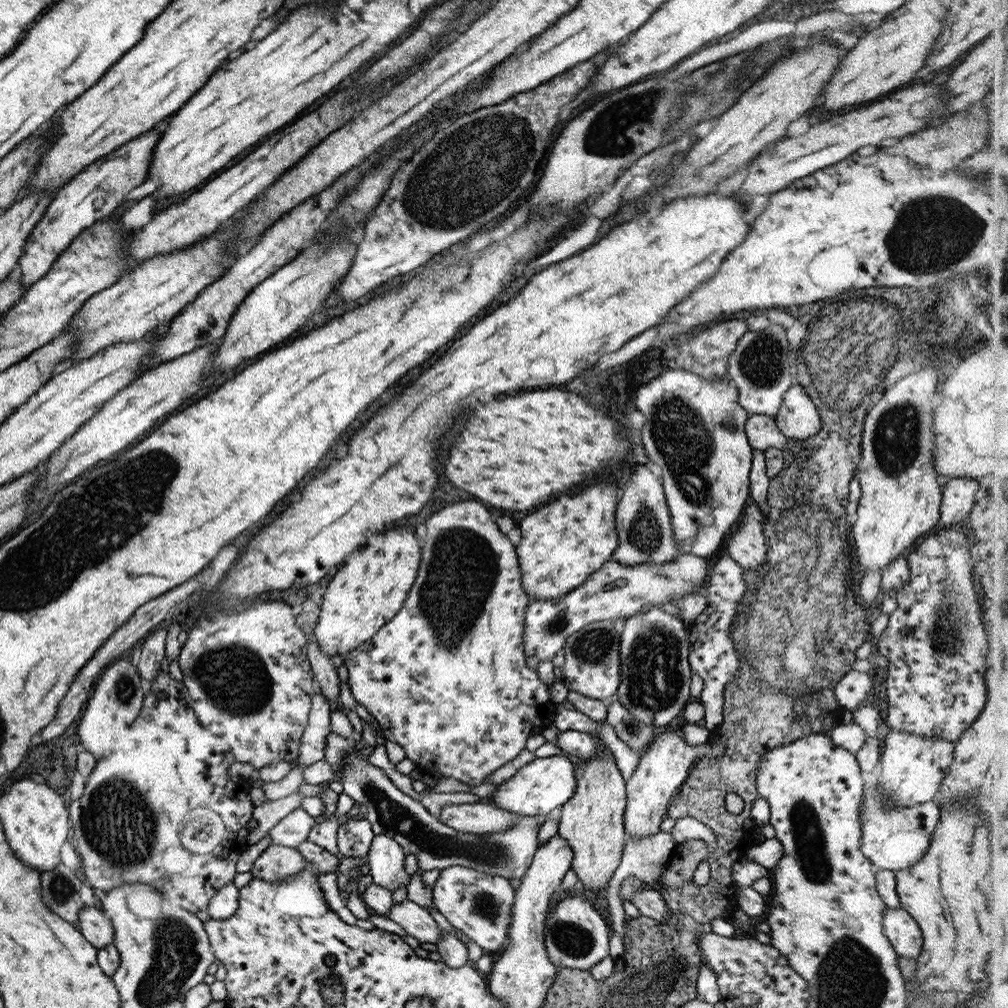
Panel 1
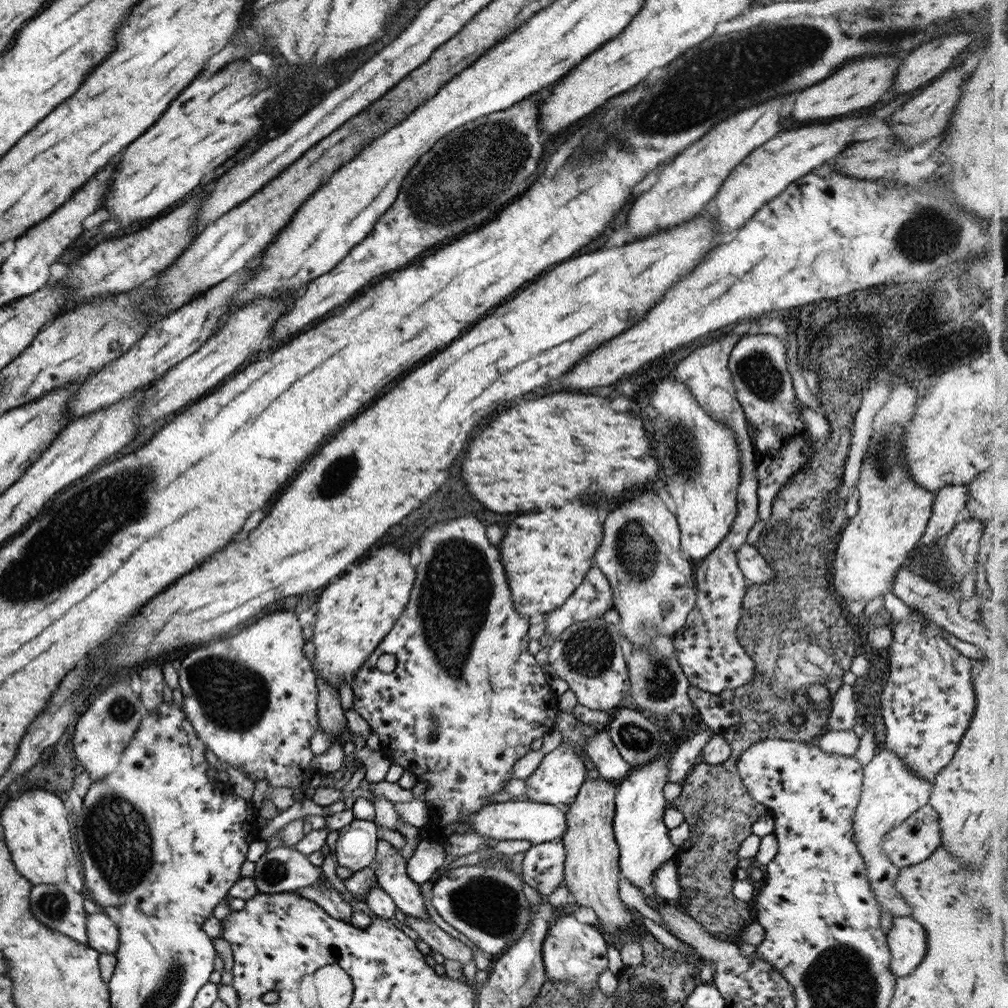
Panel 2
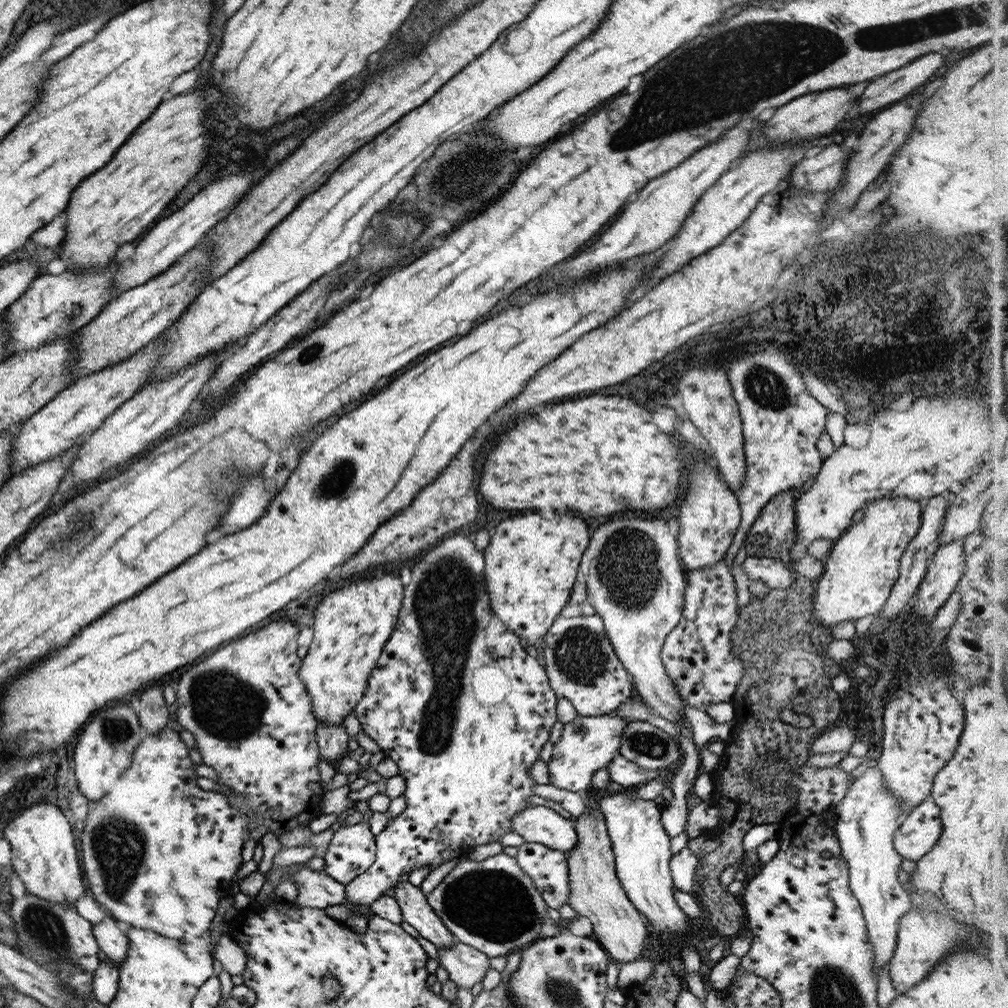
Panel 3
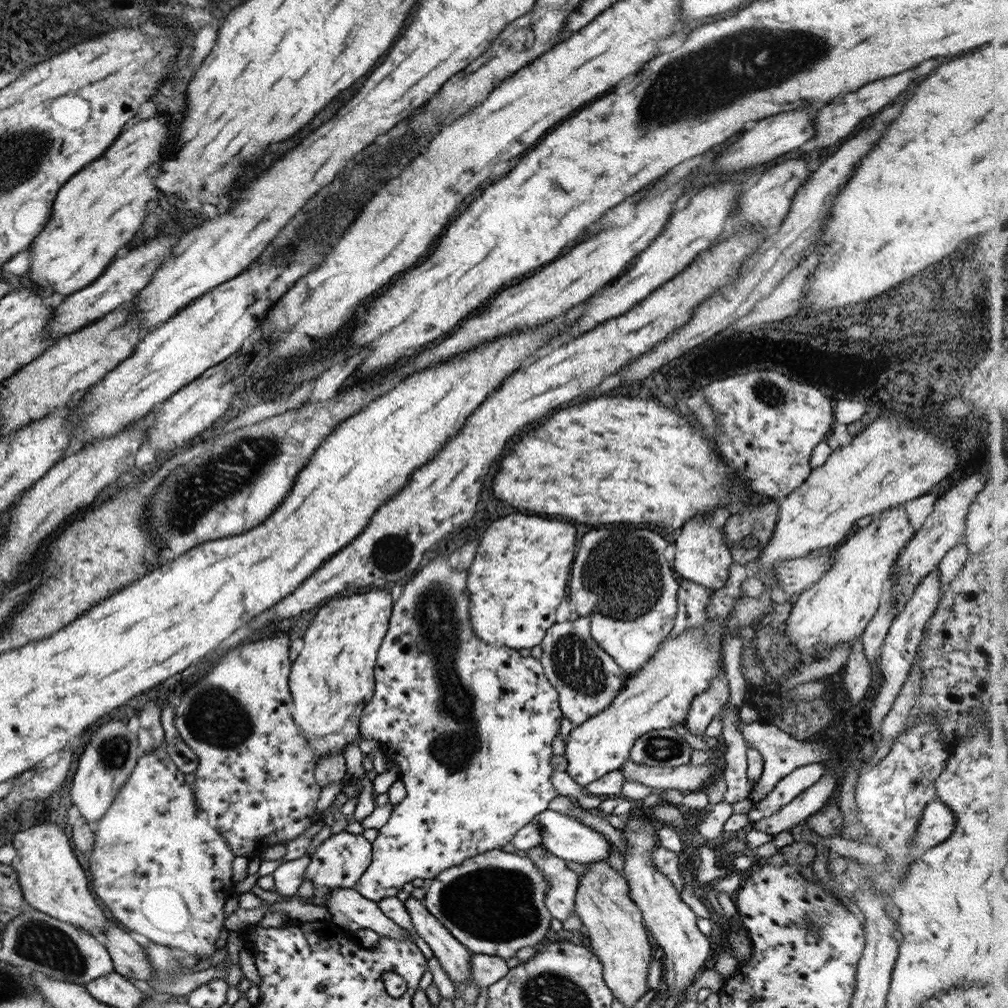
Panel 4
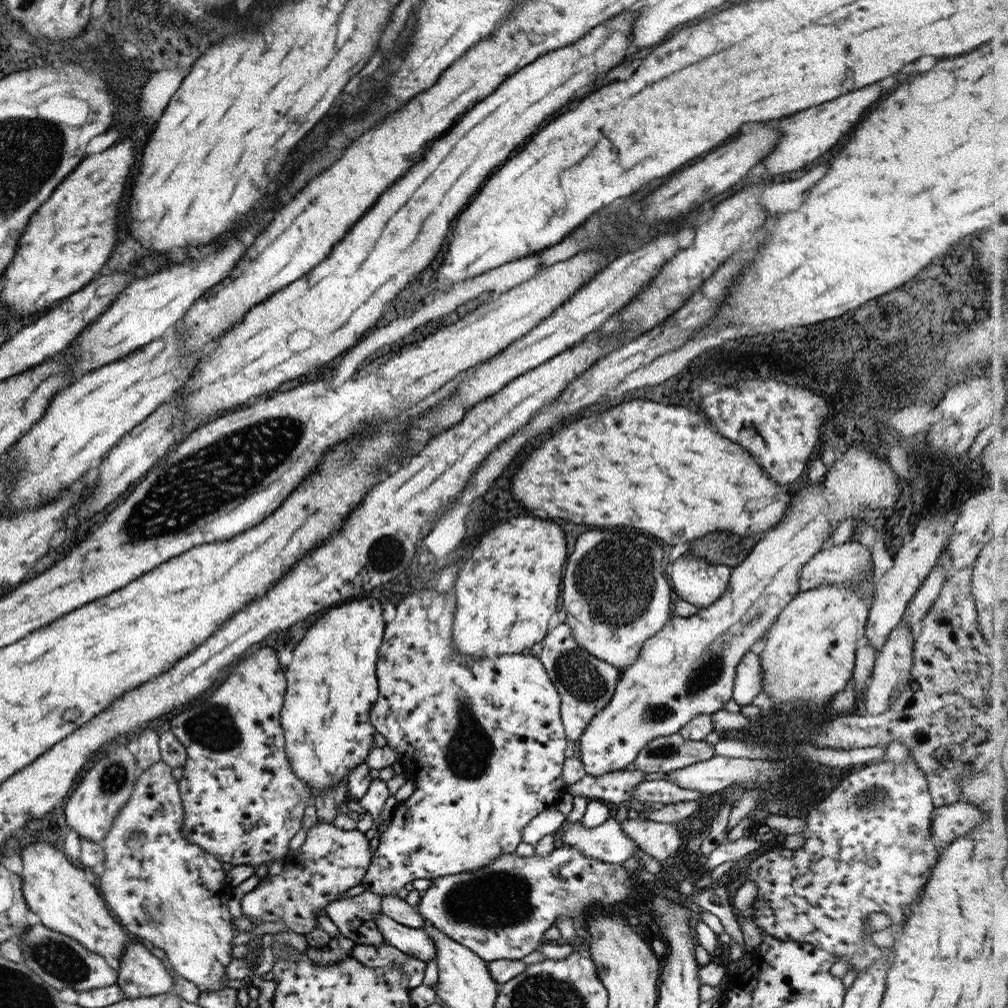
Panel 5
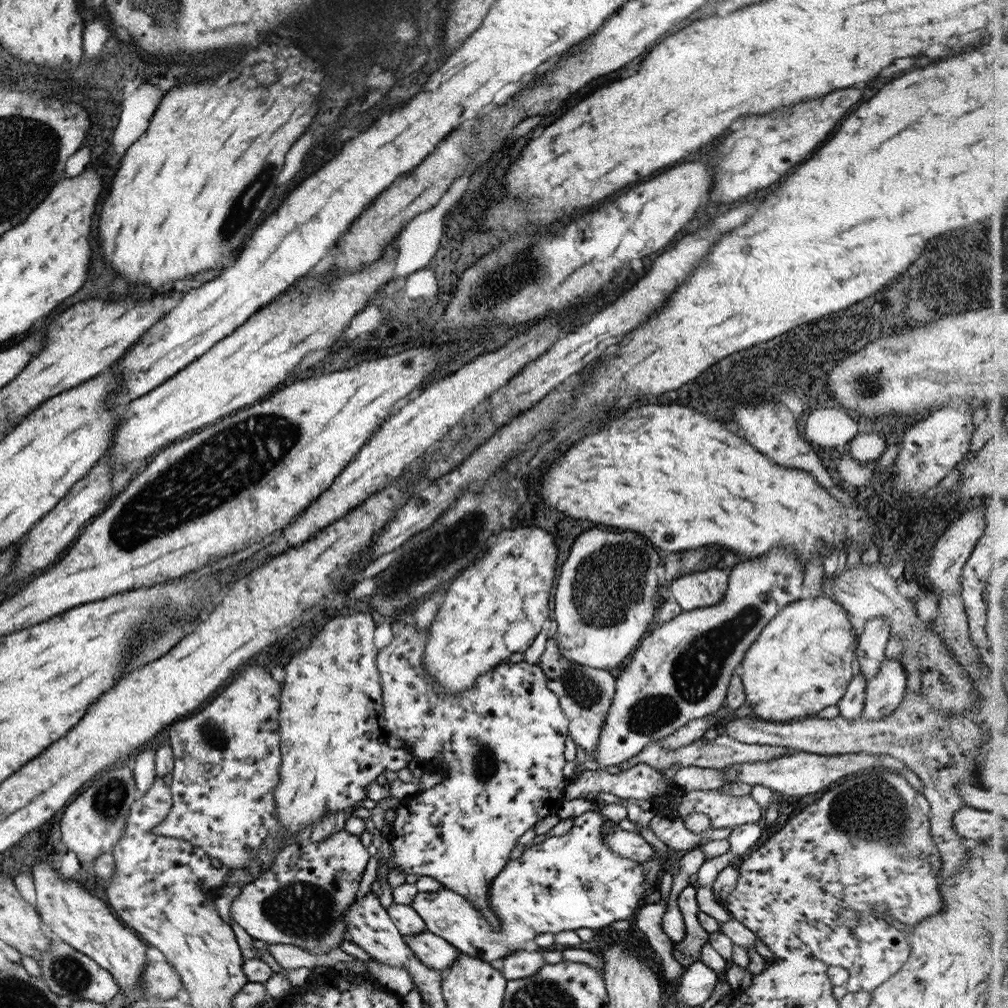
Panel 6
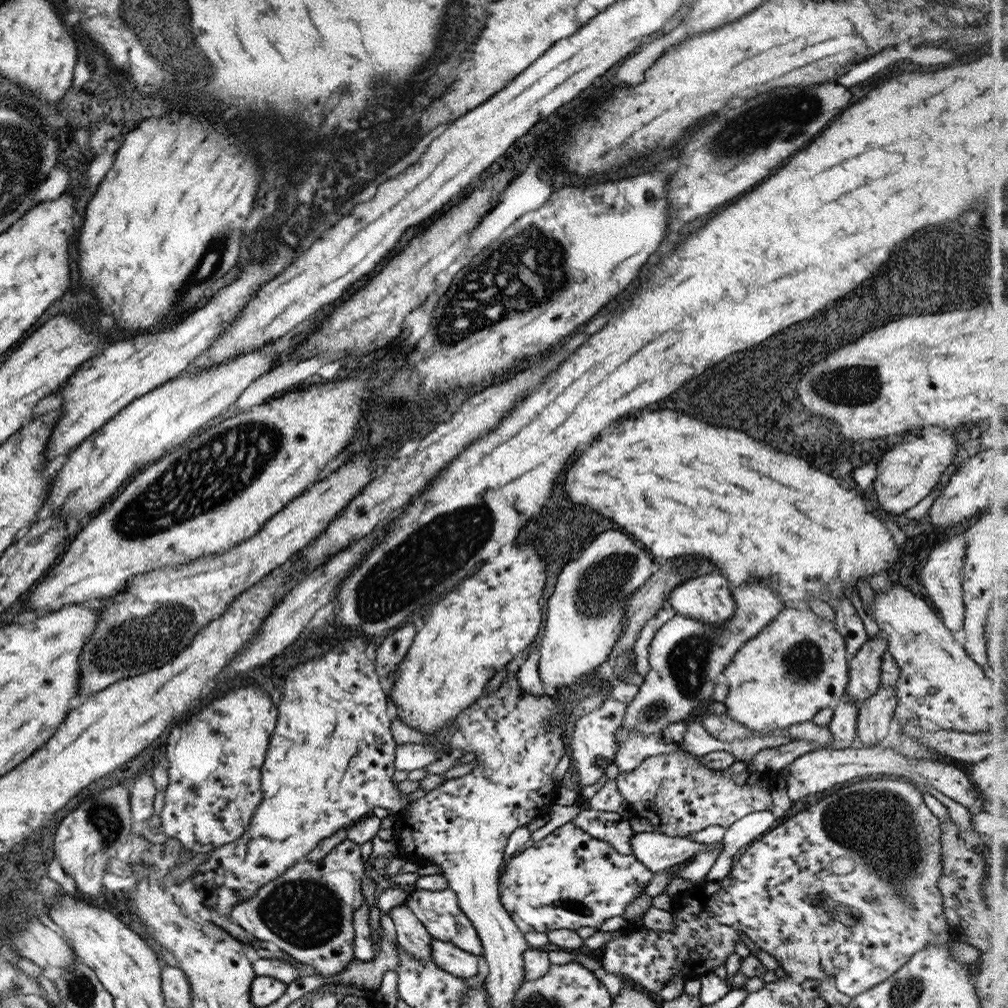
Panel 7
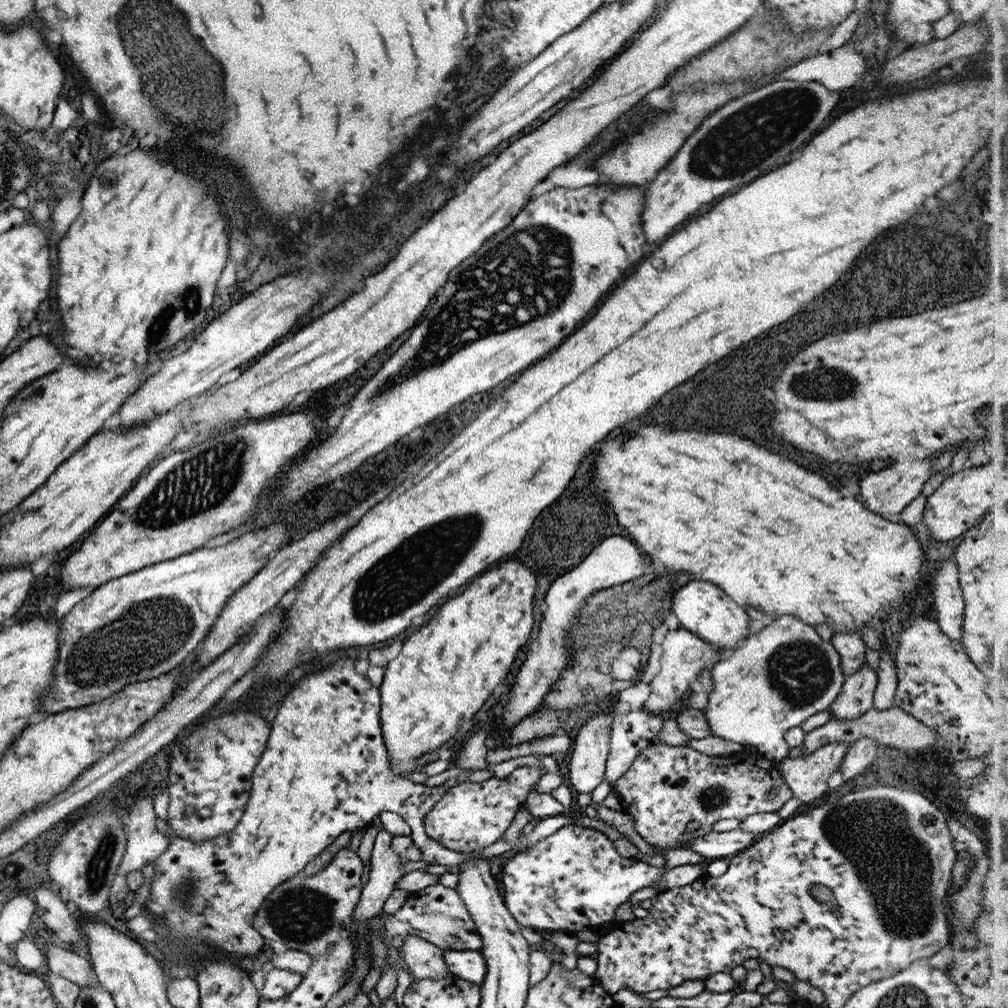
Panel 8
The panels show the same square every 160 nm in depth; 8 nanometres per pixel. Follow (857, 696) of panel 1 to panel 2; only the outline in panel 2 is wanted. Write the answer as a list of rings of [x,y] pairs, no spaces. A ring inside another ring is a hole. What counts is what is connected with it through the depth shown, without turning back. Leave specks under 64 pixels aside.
[[[841,684],[836,690],[833,700],[829,698],[829,726],[832,730],[849,730],[857,722],[855,720],[855,706],[853,704],[853,687]]]

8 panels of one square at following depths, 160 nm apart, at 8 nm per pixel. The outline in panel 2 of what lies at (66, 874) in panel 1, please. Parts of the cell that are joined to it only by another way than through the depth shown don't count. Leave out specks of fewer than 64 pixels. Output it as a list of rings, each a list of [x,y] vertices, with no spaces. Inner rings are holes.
[[[65,881],[33,885],[29,893],[29,912],[47,928],[88,946],[83,895],[75,892]]]

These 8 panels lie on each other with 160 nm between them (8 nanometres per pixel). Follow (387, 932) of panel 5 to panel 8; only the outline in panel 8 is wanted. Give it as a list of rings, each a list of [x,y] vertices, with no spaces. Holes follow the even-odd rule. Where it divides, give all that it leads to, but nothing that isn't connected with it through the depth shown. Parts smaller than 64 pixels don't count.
[[[442,951],[443,962],[449,974],[479,985],[485,976],[485,961],[480,951]]]

